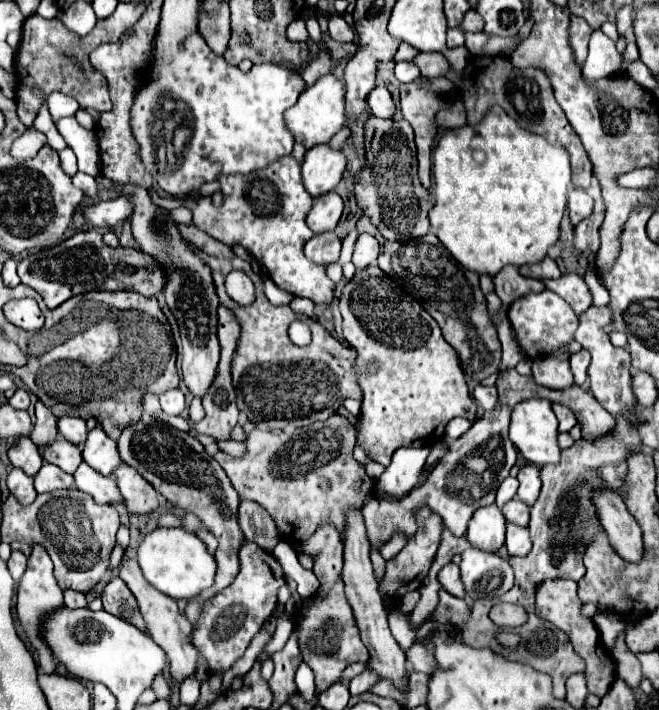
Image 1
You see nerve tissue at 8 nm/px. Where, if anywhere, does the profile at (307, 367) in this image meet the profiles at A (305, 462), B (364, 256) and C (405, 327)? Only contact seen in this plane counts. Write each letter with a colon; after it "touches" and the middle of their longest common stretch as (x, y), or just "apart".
A: touches (316, 421)
B: apart
C: touches (353, 366)

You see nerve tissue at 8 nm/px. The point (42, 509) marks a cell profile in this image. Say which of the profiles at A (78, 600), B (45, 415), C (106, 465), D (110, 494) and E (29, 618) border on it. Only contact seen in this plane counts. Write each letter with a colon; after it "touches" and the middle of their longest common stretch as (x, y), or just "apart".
A: touches (74, 589)
B: apart
C: apart
D: touches (92, 497)
E: touches (51, 561)

